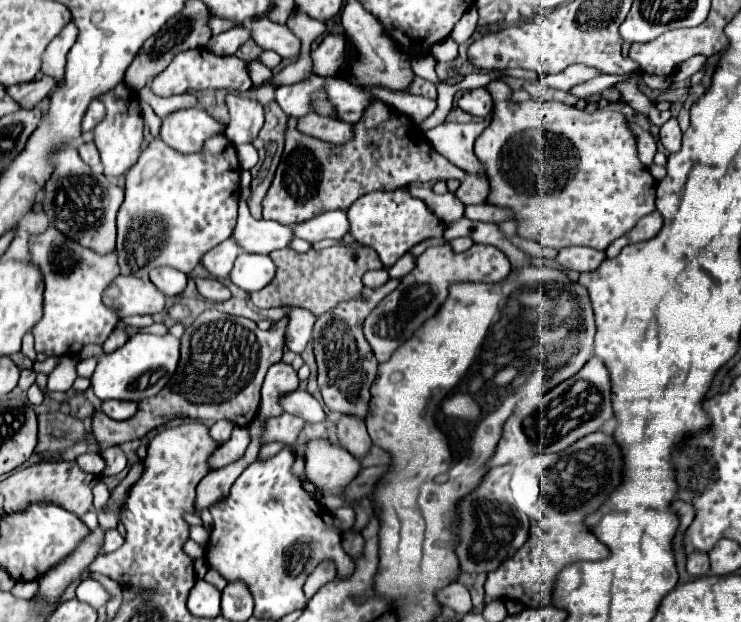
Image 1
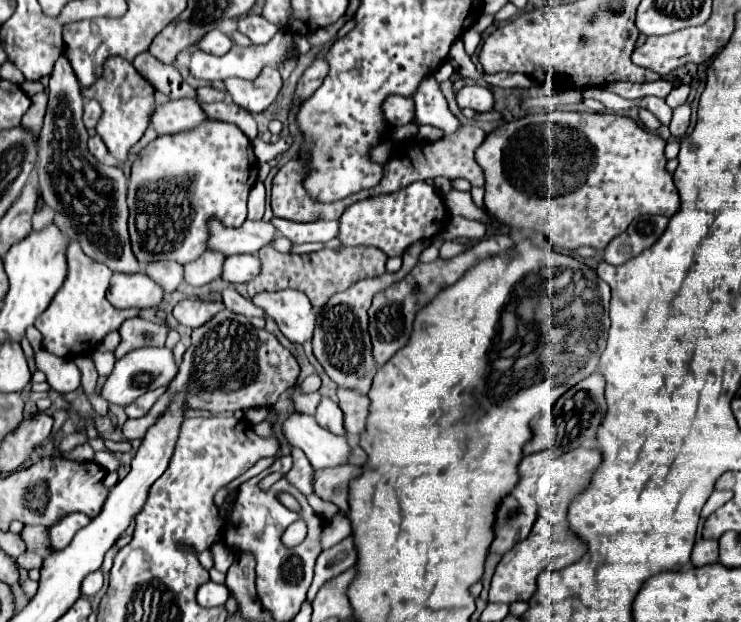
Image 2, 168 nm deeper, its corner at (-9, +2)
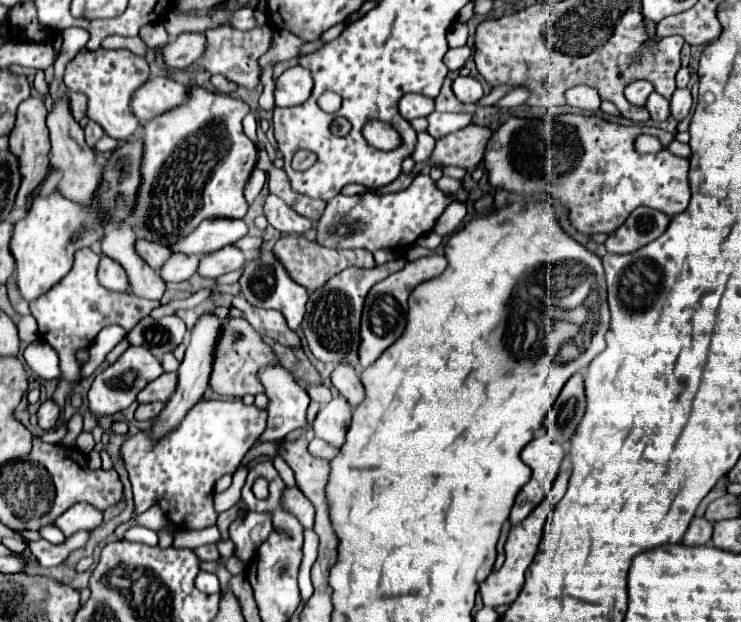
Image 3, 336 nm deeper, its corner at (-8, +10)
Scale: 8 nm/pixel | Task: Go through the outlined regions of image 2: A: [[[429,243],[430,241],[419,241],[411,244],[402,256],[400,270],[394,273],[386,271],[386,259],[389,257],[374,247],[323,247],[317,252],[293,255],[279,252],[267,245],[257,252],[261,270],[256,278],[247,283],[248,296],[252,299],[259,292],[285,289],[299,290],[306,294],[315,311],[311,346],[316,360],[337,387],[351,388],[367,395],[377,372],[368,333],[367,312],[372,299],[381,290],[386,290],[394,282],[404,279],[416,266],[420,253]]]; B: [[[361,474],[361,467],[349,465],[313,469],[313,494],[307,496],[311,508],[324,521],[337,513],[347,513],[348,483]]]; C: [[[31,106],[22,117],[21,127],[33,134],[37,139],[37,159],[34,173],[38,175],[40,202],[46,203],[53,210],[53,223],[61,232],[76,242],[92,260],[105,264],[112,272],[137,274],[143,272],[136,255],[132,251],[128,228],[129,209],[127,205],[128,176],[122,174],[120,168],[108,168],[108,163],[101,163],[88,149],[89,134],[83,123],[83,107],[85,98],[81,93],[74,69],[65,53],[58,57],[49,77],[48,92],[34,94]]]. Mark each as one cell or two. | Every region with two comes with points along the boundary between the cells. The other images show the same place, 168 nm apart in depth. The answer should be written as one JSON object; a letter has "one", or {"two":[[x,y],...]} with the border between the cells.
{"A":{"two":[[386,271],[374,277],[354,281],[346,289],[334,293],[314,310]]},"B":{"two":[[313,494],[333,503],[339,512]]},"C":{"two":[[47,92],[48,100],[38,139]]}}

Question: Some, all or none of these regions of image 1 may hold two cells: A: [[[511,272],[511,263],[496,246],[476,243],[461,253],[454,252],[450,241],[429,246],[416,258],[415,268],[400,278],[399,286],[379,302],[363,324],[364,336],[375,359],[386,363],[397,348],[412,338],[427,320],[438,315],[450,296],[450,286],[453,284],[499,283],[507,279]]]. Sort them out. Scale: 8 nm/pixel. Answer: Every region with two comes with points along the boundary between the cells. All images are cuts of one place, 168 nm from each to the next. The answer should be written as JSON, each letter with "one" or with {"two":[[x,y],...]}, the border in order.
{"A":"one"}

